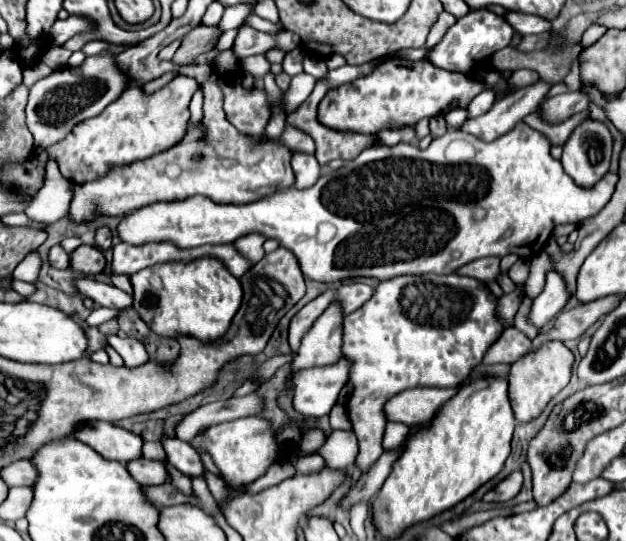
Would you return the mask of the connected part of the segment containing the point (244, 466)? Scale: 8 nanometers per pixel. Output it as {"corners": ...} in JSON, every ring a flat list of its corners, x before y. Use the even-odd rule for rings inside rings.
{"corners":[[246,416,240,420,216,424,208,428,204,434,198,434,190,442,190,446,200,454,210,454,214,464,222,472,222,478,228,482,228,486,236,490,242,490,244,484,262,476,278,454,278,444,272,436,272,428,260,416]]}

